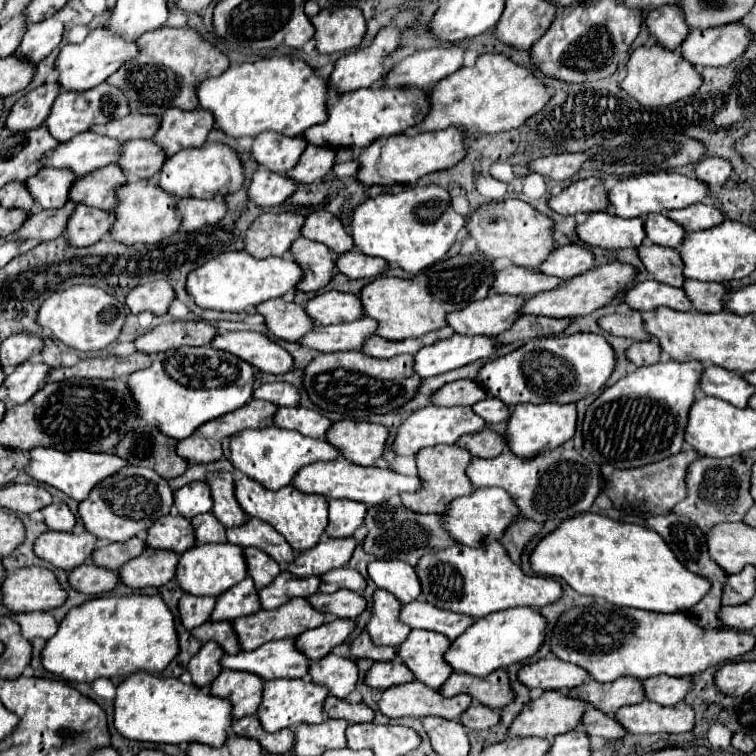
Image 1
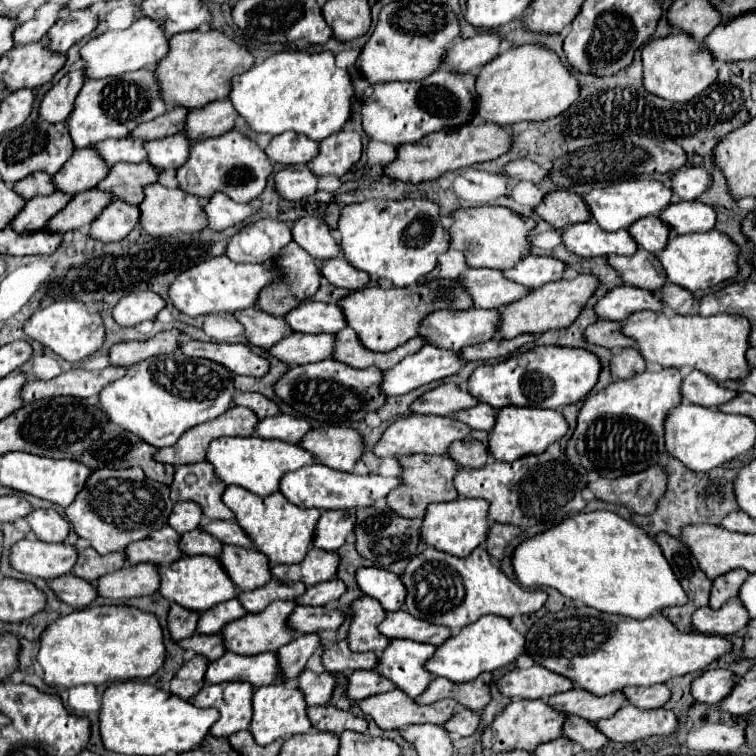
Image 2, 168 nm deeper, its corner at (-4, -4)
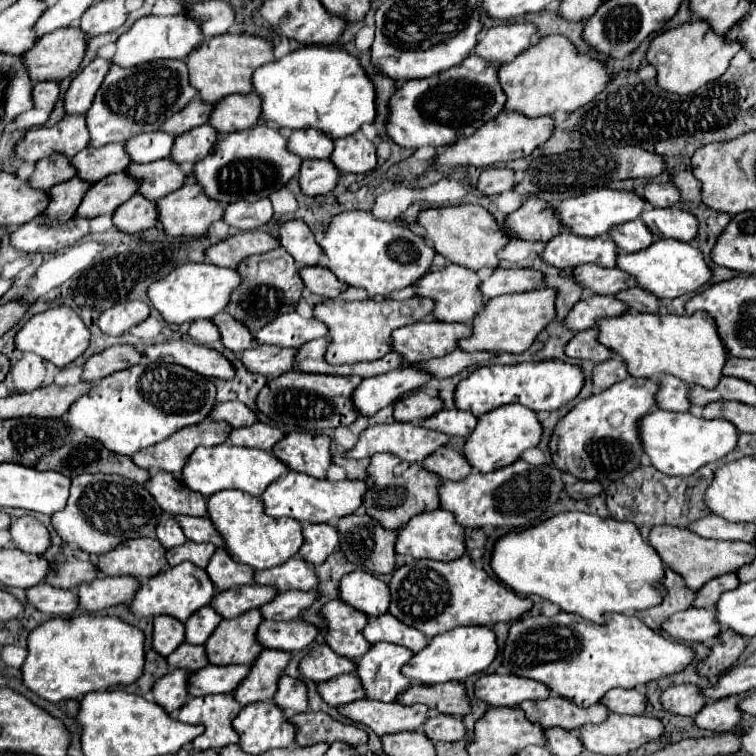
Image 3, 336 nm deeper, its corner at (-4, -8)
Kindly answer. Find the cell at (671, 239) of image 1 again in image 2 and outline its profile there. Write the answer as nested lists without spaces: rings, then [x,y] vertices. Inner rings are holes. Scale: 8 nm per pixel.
[[[645,216],[627,228],[631,238],[647,252],[661,252],[669,240],[669,228],[655,216]]]

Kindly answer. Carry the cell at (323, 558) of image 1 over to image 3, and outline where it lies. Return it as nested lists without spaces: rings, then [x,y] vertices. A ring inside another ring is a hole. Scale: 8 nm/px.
[[[293,556],[281,566],[255,572],[255,582],[275,586],[279,592],[313,590],[319,582],[319,576],[315,574],[313,564],[307,564],[305,560],[299,560],[299,556]]]

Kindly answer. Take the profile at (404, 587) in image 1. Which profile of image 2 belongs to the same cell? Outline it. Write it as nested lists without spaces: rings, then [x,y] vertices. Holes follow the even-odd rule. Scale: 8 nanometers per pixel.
[[[359,568],[355,572],[355,580],[361,588],[361,592],[365,596],[371,596],[375,600],[379,600],[379,604],[387,610],[399,610],[403,600],[405,600],[405,592],[403,592],[403,584],[399,580],[399,576],[383,570],[383,568]]]

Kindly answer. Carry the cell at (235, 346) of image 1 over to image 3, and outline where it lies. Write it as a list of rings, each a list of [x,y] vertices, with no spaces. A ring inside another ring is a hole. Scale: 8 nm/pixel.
[[[173,340],[173,342],[161,342],[155,346],[149,346],[143,350],[143,354],[151,360],[159,362],[175,362],[179,366],[185,366],[201,376],[213,376],[229,380],[235,376],[235,366],[217,350],[199,346],[187,340]]]

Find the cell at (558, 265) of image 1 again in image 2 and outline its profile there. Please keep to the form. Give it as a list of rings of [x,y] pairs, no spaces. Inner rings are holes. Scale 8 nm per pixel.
[[[525,256],[513,268],[505,270],[503,276],[527,288],[539,288],[547,282],[555,282],[563,276],[565,266],[561,260],[551,256]]]

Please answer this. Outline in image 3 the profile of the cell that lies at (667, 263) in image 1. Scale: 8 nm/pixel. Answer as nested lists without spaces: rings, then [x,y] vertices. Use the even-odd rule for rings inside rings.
[[[583,264],[575,268],[573,276],[577,282],[597,294],[615,294],[635,286],[635,280],[631,280],[627,272],[619,272],[619,268],[599,268],[597,264]]]

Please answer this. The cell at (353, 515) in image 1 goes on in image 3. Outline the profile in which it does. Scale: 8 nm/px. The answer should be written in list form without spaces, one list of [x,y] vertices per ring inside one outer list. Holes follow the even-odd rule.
[[[307,524],[303,528],[303,536],[305,544],[301,546],[299,556],[303,556],[313,566],[323,564],[327,556],[339,546],[339,532],[331,524]]]

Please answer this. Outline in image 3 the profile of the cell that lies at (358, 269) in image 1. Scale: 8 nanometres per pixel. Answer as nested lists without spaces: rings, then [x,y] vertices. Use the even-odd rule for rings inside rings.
[[[307,266],[301,268],[301,278],[305,282],[305,288],[309,288],[313,294],[325,296],[325,298],[337,298],[347,290],[347,284],[343,284],[339,278],[335,278],[333,272],[325,266]]]

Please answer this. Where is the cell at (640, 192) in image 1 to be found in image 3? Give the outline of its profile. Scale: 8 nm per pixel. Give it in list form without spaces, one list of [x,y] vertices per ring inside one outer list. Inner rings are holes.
[[[599,188],[599,190],[593,190],[589,194],[581,194],[581,196],[563,200],[557,206],[557,214],[559,214],[559,218],[561,218],[561,222],[565,224],[567,230],[571,230],[571,232],[575,232],[579,236],[593,238],[593,236],[607,236],[609,230],[615,224],[625,224],[625,222],[631,222],[631,220],[639,218],[643,208],[645,208],[645,202],[635,192]]]

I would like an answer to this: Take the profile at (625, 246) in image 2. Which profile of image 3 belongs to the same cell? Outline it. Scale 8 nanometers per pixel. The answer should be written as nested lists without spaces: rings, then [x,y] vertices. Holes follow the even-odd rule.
[[[561,232],[547,242],[541,258],[557,268],[577,268],[579,264],[595,262],[605,268],[615,268],[617,248],[609,236],[583,238],[571,232]]]

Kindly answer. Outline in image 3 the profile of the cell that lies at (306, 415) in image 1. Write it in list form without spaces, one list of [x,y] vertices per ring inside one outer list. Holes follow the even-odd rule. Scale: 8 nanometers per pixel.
[[[255,422],[253,426],[245,426],[245,428],[235,428],[231,432],[229,442],[235,446],[251,446],[251,448],[261,448],[261,450],[273,450],[273,446],[283,440],[285,432],[281,432],[275,426],[269,424],[261,424]]]

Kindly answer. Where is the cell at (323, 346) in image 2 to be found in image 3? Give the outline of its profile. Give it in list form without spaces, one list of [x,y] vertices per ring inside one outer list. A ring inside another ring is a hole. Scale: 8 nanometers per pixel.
[[[257,344],[245,350],[241,360],[251,372],[275,378],[291,370],[291,364],[295,364],[295,352],[299,352],[299,348],[275,348],[271,344]]]

